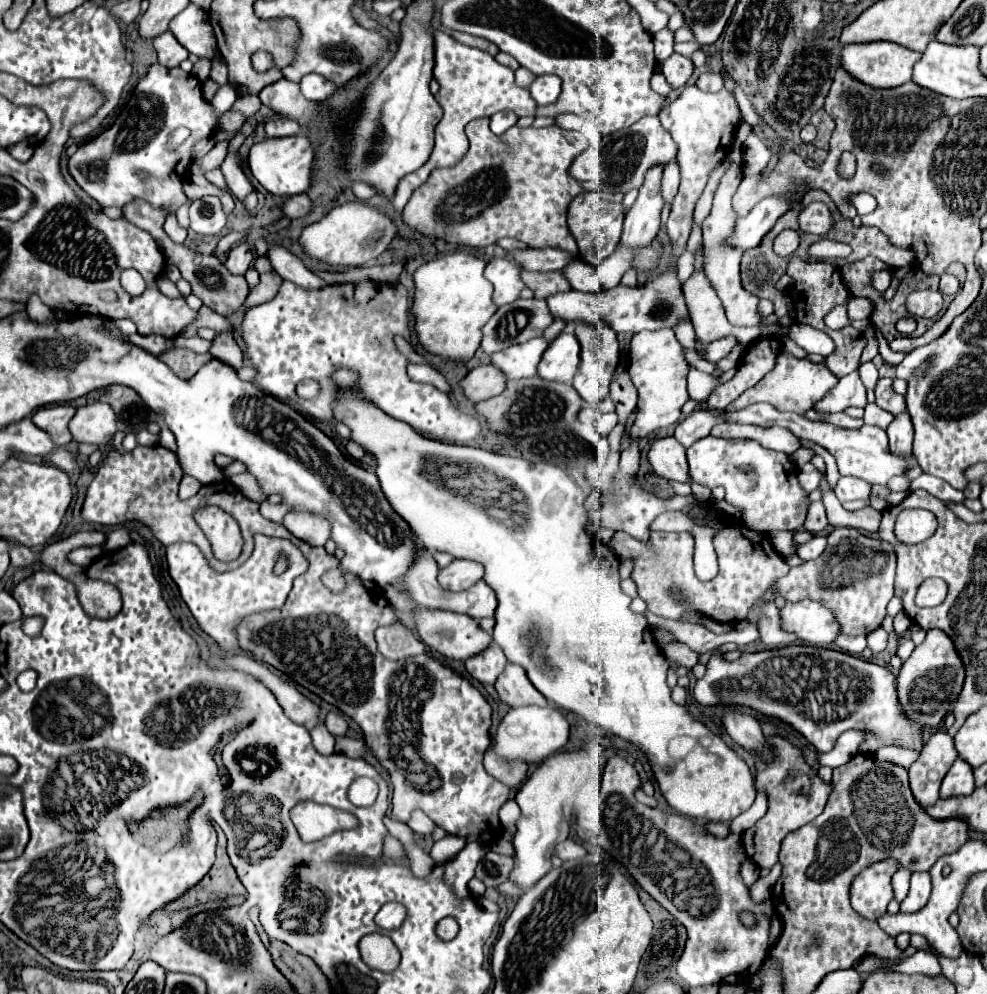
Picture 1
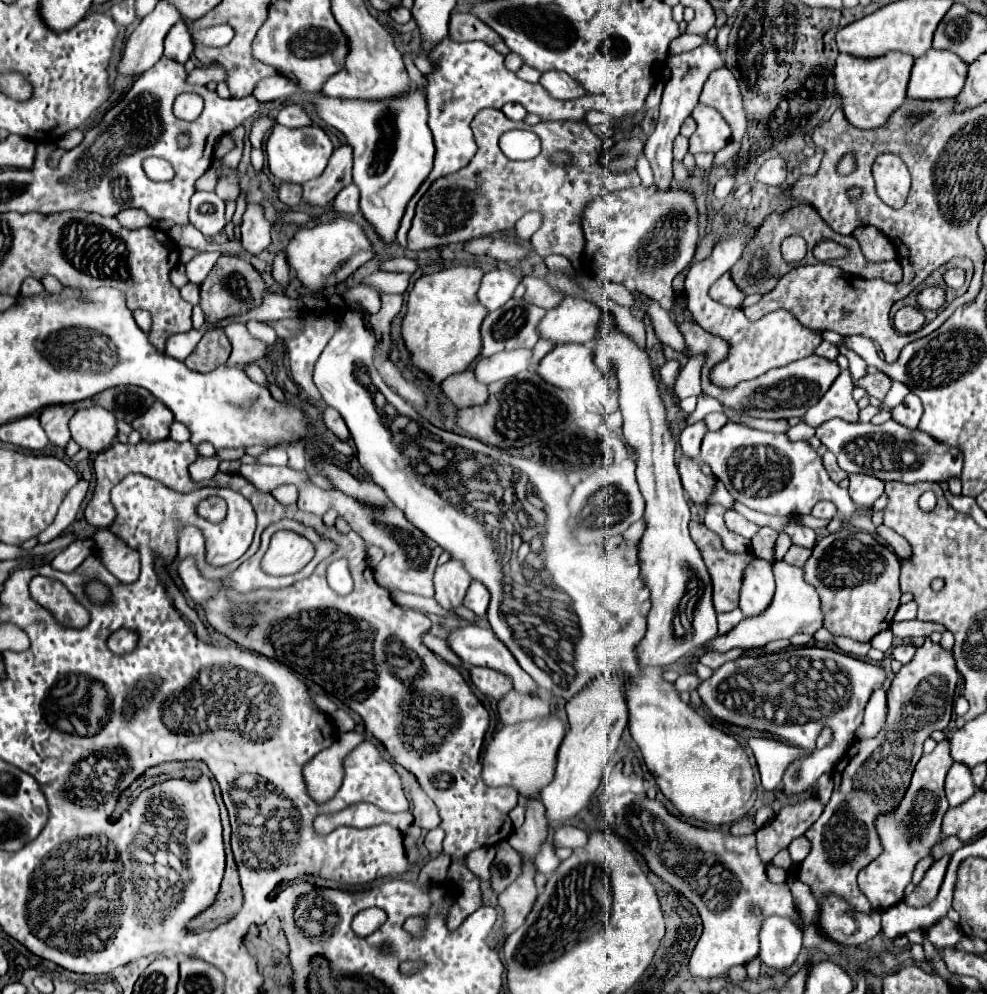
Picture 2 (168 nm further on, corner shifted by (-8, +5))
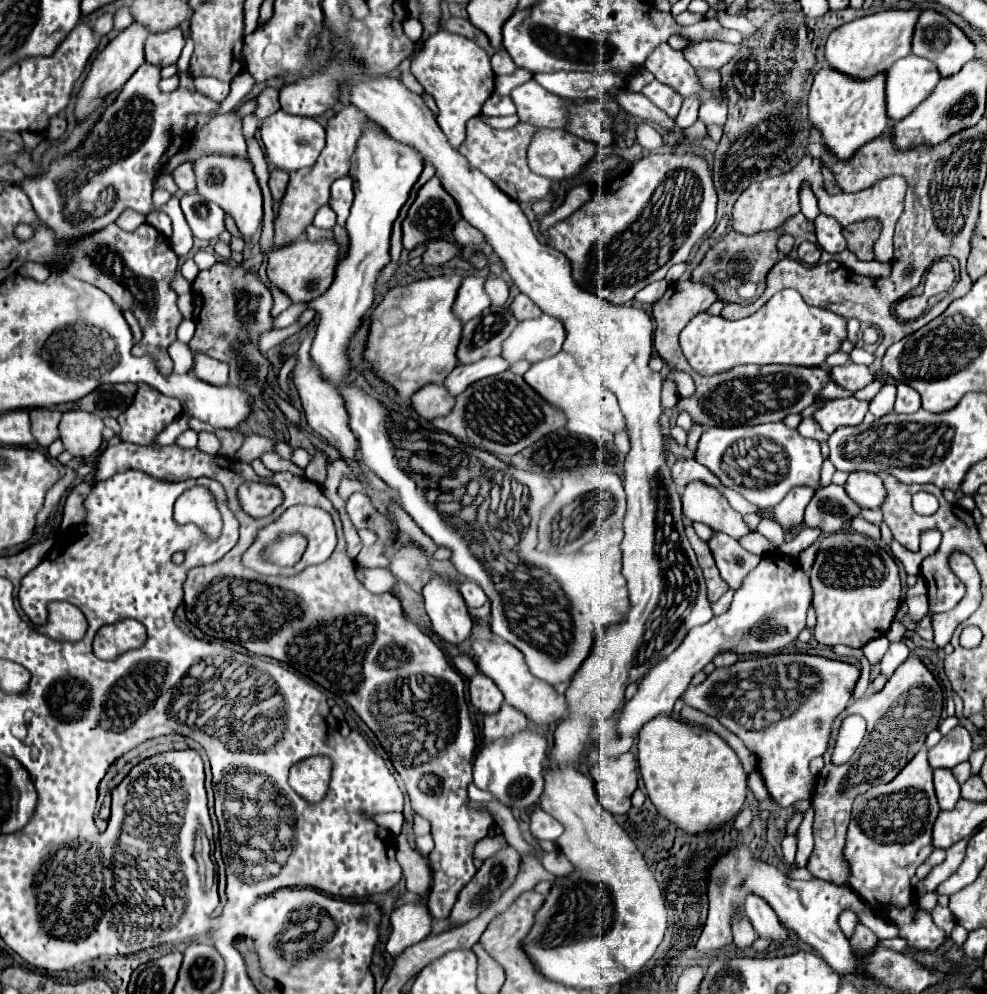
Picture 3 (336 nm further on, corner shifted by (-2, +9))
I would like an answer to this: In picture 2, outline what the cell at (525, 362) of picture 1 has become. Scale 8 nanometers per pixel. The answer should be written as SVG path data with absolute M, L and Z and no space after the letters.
M520 348L520 350L500 352L500 354L494 354L488 358L480 358L474 372L480 382L490 384L496 380L512 378L512 376L528 370L530 362L532 362L532 350Z

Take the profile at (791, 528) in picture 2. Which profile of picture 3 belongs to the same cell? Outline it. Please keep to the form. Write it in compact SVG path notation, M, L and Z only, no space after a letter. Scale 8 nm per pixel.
M792 488L786 494L786 498L778 506L768 508L768 512L762 518L770 518L772 514L772 518L776 518L784 528L794 528L802 524L804 508L808 506L812 496L814 496L812 488Z

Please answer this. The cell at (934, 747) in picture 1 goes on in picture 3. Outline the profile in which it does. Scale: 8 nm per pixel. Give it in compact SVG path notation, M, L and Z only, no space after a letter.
M920 750L892 782L878 784L854 798L844 846L844 858L850 868L850 888L866 900L876 916L898 926L898 936L916 950L938 950L948 942L946 932L932 922L930 912L920 908L910 884L916 868L934 850L932 824L938 812L940 806L932 786L932 768L926 750Z

